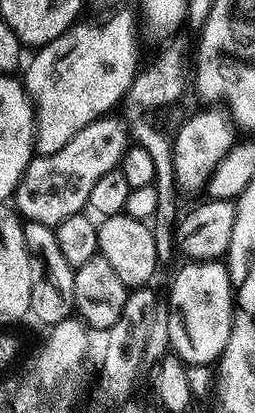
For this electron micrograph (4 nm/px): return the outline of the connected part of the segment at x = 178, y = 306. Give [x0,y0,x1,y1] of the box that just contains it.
[169,260,235,366]

